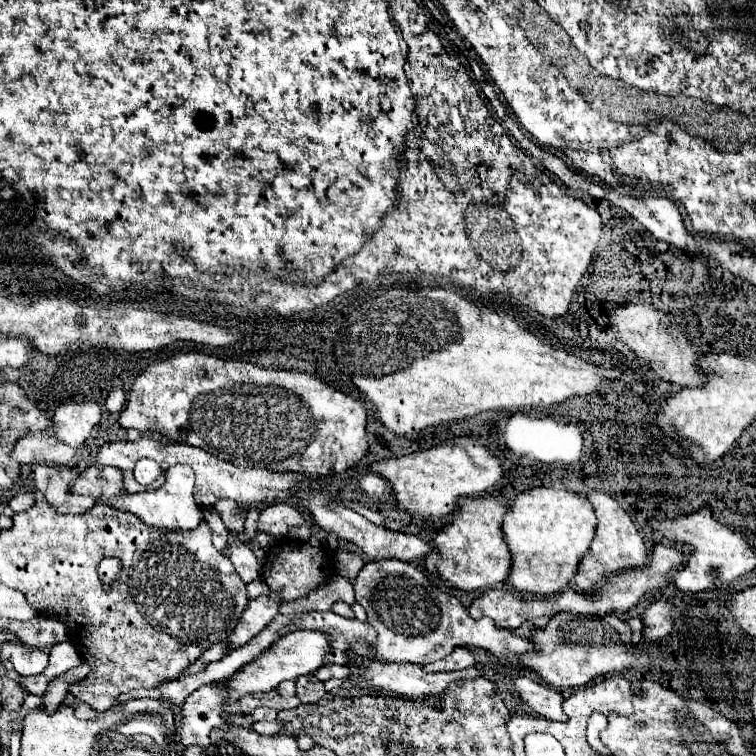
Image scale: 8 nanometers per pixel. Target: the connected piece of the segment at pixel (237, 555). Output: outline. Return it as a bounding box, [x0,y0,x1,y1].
[230,541,262,583]

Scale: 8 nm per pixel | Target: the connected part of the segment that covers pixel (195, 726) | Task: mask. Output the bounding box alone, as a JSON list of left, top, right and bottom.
[180,685,228,747]

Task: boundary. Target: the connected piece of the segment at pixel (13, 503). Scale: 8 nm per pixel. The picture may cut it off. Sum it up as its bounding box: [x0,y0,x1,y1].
[8,493,34,513]

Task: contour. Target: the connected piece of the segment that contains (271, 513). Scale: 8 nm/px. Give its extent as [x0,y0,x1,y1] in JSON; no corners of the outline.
[256,503,304,539]

